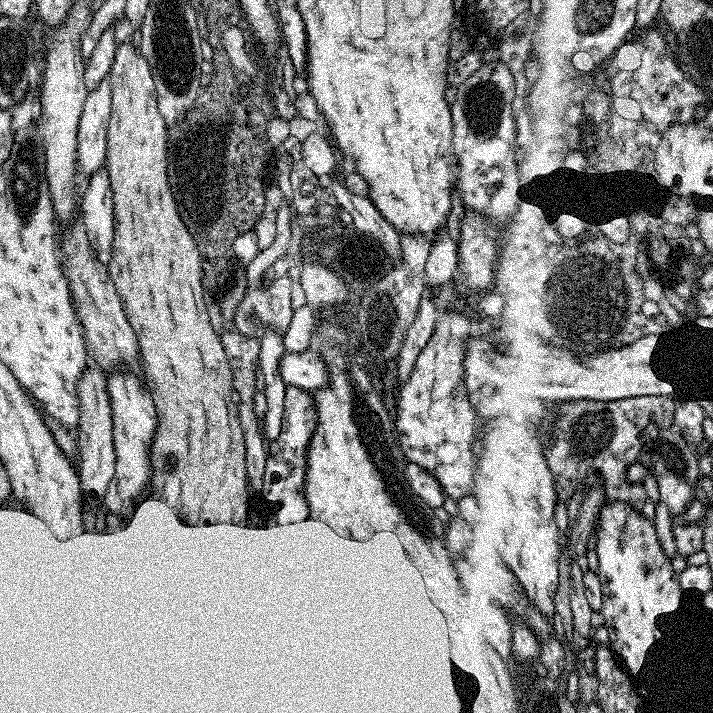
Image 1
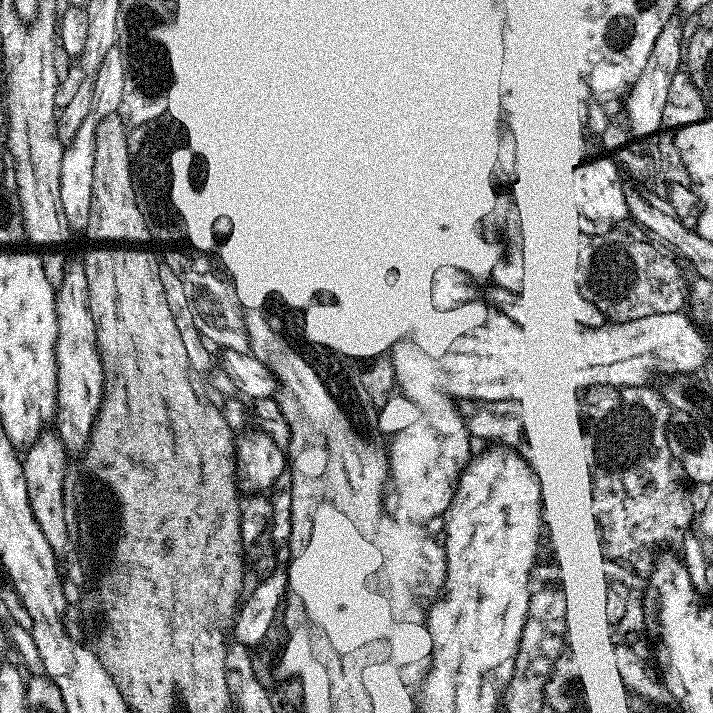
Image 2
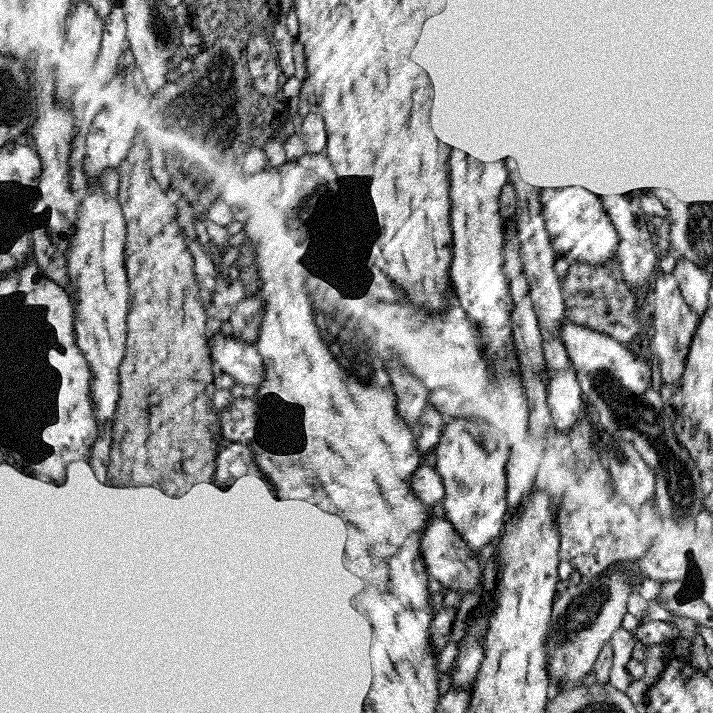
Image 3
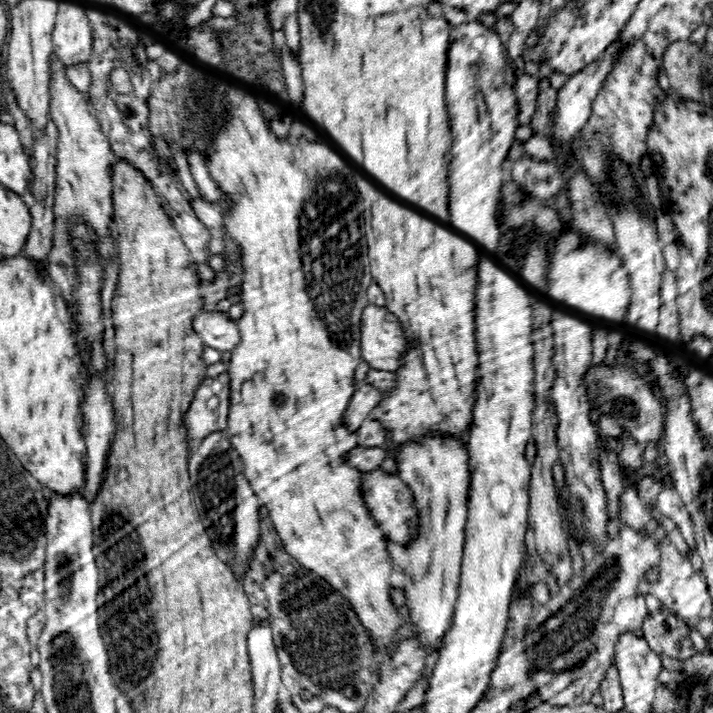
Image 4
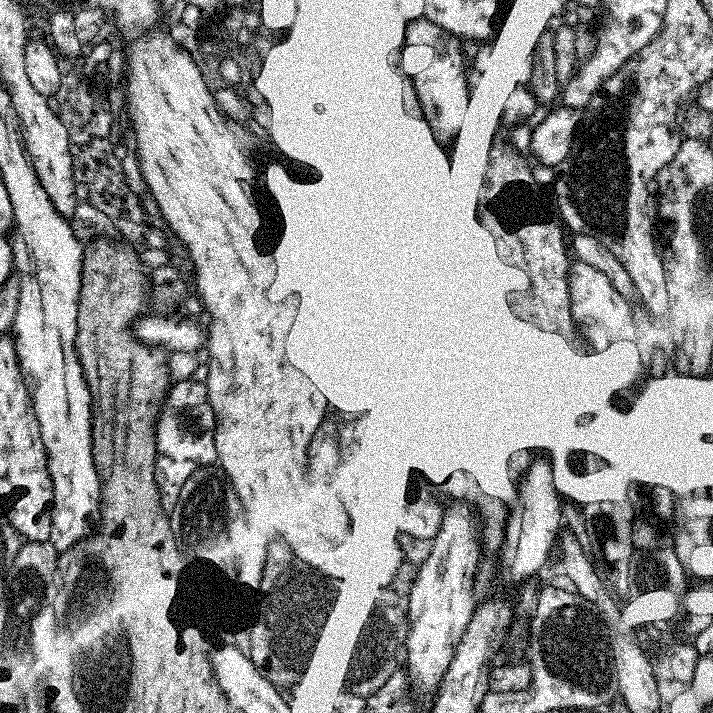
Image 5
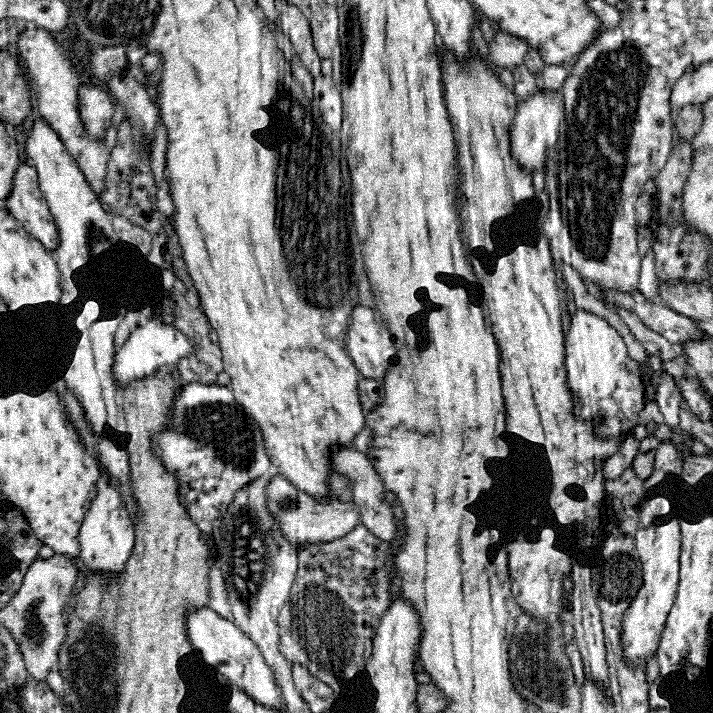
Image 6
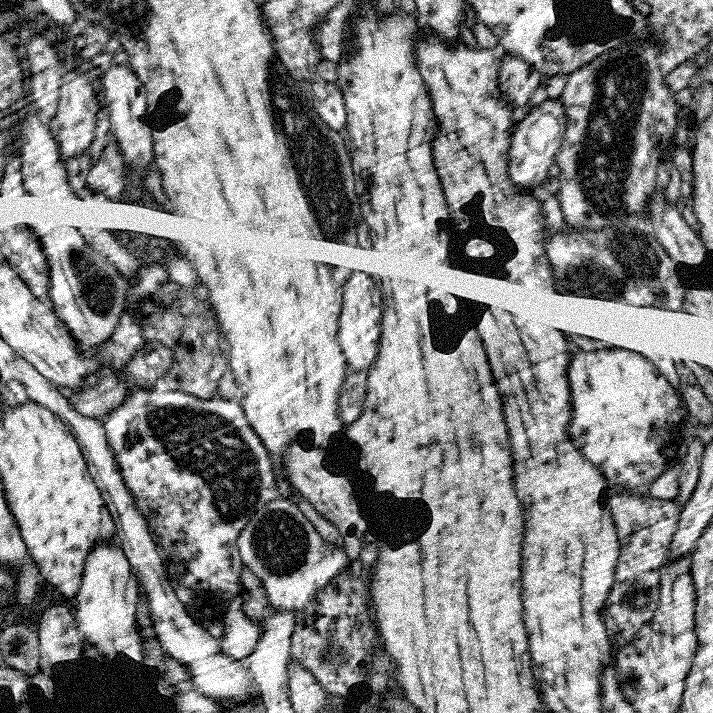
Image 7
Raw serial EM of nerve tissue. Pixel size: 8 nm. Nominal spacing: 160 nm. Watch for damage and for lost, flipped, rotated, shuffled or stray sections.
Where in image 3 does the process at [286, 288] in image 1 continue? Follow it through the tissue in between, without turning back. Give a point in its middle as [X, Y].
[246, 319]

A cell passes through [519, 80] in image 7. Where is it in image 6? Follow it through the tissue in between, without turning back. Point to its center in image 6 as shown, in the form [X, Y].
[506, 51]

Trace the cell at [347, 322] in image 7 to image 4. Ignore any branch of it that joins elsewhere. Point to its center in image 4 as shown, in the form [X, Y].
[382, 345]

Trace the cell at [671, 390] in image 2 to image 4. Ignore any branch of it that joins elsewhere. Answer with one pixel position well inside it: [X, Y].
[702, 482]

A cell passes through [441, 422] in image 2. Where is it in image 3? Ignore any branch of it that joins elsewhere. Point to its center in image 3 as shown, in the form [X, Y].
[477, 490]

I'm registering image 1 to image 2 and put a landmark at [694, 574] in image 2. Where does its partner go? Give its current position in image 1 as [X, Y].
[659, 594]

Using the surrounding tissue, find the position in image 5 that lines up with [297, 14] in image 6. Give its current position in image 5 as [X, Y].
[229, 49]

